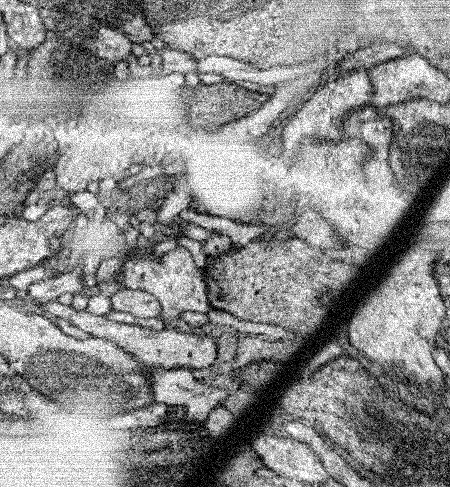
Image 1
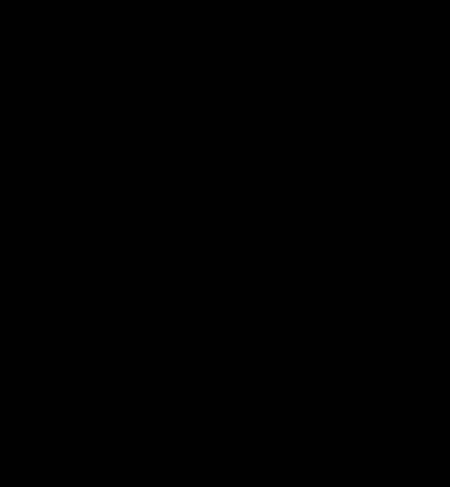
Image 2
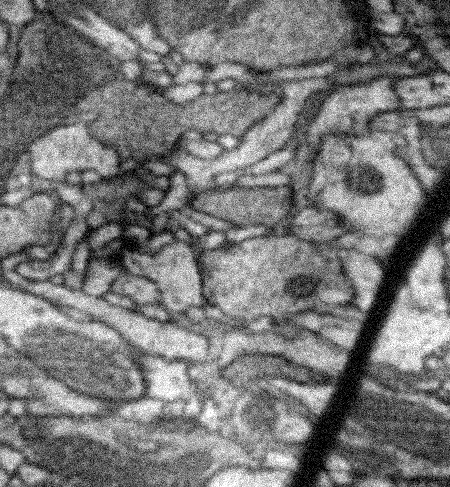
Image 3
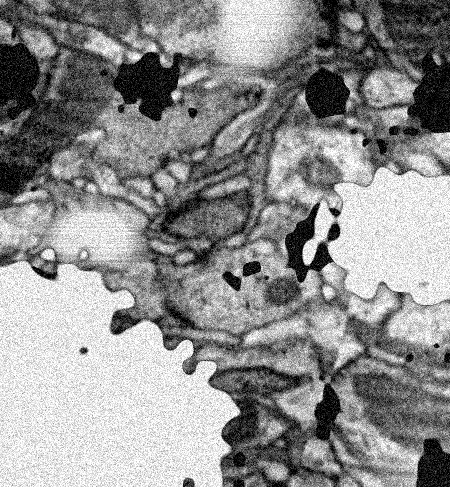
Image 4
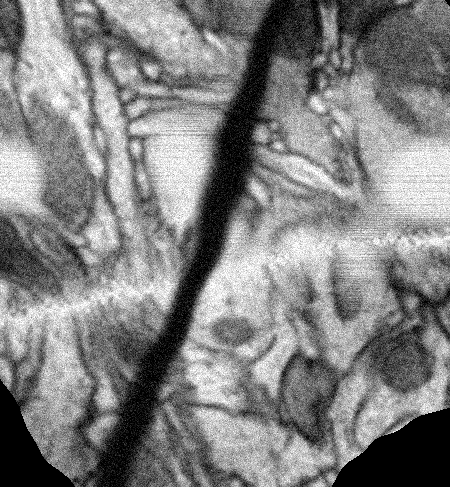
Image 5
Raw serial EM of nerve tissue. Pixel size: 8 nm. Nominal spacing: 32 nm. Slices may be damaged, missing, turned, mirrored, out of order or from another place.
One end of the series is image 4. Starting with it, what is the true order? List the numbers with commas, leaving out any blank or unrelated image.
4, 5, 3, 1

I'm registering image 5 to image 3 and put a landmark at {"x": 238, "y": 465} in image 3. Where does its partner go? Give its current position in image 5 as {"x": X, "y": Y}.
{"x": 79, "y": 322}

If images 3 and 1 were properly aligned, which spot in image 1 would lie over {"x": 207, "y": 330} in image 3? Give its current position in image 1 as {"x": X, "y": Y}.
{"x": 212, "y": 336}

